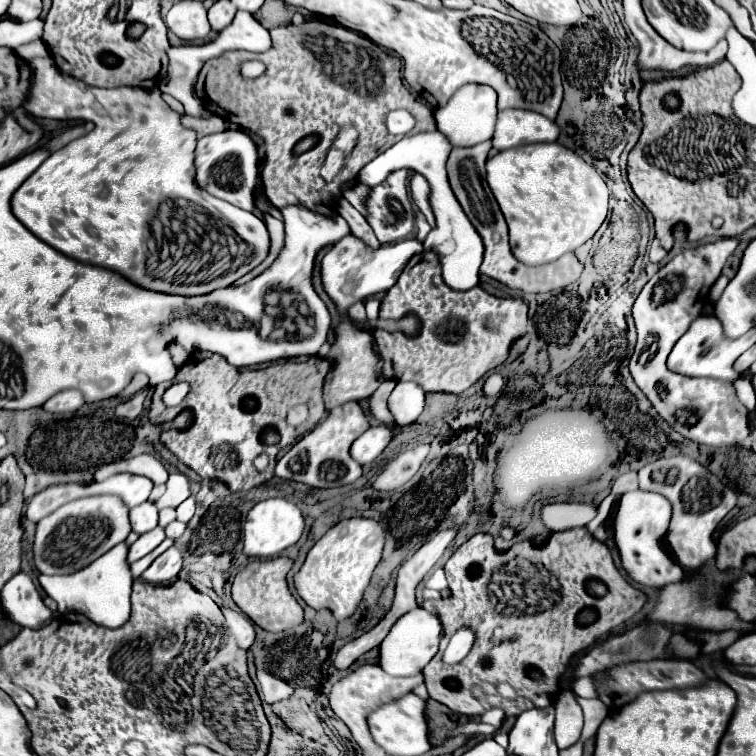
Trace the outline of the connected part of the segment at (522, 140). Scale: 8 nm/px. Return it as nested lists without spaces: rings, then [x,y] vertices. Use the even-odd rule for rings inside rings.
[[[501,110],[497,114],[497,126],[493,134],[495,150],[509,150],[521,144],[555,142],[559,128],[543,114],[531,110]]]

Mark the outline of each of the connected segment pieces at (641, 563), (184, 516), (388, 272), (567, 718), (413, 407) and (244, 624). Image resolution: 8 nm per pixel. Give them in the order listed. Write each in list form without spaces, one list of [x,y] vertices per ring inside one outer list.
[[[633,490],[625,492],[617,502],[617,510],[613,516],[613,540],[619,550],[623,570],[629,574],[631,580],[635,580],[641,586],[665,588],[683,578],[683,568],[667,554],[663,542],[669,520],[671,520],[671,504],[661,494]]]
[[[189,496],[185,502],[177,506],[177,520],[179,522],[189,522],[195,514],[195,496]]]
[[[347,234],[335,246],[331,246],[331,250],[321,260],[322,284],[325,284],[325,290],[331,290],[327,294],[337,304],[337,308],[343,314],[347,314],[347,308],[351,304],[365,300],[367,296],[373,296],[377,292],[387,292],[397,282],[401,270],[411,260],[411,256],[421,252],[423,252],[423,244],[415,238],[373,250],[373,248],[367,248],[363,240],[359,240],[357,236]]]
[[[565,690],[555,700],[555,742],[559,750],[573,746],[583,730],[583,710],[571,690]]]
[[[397,382],[387,400],[387,408],[393,414],[395,426],[407,426],[417,420],[425,406],[425,392],[415,382]]]
[[[223,610],[225,612],[225,618],[227,618],[227,628],[229,632],[235,636],[237,640],[237,646],[241,650],[249,650],[251,644],[255,642],[255,630],[253,630],[253,624],[241,614],[241,612],[233,612],[233,610]]]

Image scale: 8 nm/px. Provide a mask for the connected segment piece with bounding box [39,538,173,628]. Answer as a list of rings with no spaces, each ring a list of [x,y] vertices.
[[[165,538],[153,552],[149,552],[141,560],[133,562],[131,568],[129,568],[127,546],[125,546],[125,542],[121,542],[115,548],[111,548],[107,554],[103,554],[99,560],[95,560],[95,564],[91,564],[91,566],[79,570],[79,572],[73,572],[71,576],[47,576],[47,574],[39,574],[39,584],[47,592],[47,596],[57,602],[57,610],[61,614],[65,614],[65,612],[79,612],[79,614],[87,616],[91,622],[95,622],[97,626],[119,628],[119,626],[123,626],[129,620],[129,612],[131,612],[129,594],[131,594],[133,576],[139,578],[143,574],[143,570],[161,552],[165,552],[171,544],[173,544],[173,540]]]

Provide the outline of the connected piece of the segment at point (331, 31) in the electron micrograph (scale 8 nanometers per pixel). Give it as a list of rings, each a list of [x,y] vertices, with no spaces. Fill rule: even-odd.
[[[313,18],[299,26],[287,24],[273,28],[271,38],[273,46],[265,54],[227,52],[209,60],[201,70],[205,82],[199,88],[199,98],[211,112],[227,122],[235,122],[261,136],[265,142],[265,168],[261,180],[265,196],[275,208],[281,210],[297,204],[323,216],[335,216],[345,184],[355,180],[367,162],[401,140],[401,136],[391,136],[387,132],[387,114],[405,108],[415,118],[411,134],[417,134],[435,130],[433,112],[403,86],[401,60],[383,52],[359,32]],[[245,60],[263,60],[265,72],[253,80],[243,78],[241,64]],[[347,124],[359,132],[353,148],[355,164],[345,164],[335,180],[325,182],[319,168],[323,166],[339,128]]]

